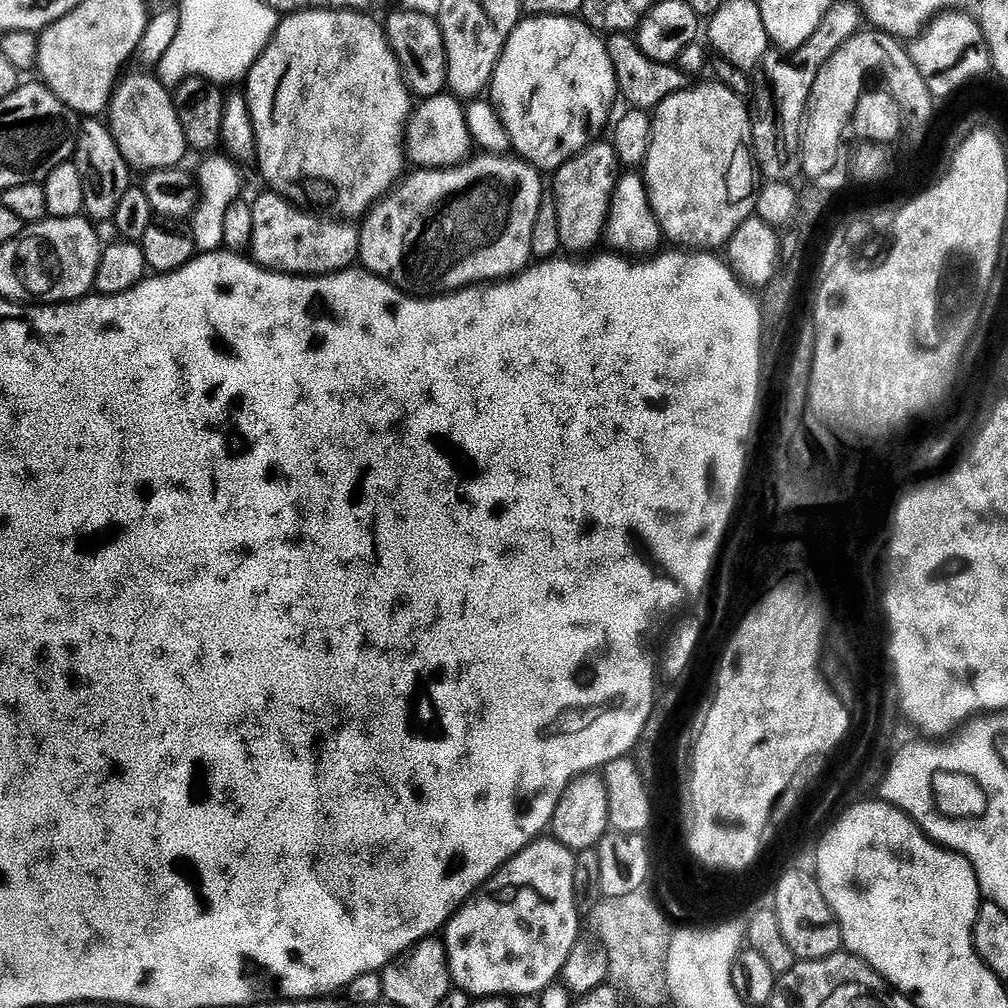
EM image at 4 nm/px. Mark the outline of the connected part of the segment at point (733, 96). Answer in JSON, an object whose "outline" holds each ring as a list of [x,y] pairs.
{"outline":[[[711,82],[711,84],[700,84],[695,88],[695,86],[689,86],[684,89],[683,92],[675,92],[670,98],[666,98],[666,102],[662,102],[660,105],[655,108],[655,110],[651,113],[652,118],[652,141],[650,142],[650,150],[648,151],[648,157],[644,159],[644,163],[642,165],[642,175],[644,177],[644,184],[648,188],[648,197],[650,198],[650,206],[654,210],[654,214],[658,218],[658,222],[660,223],[660,228],[664,231],[664,240],[670,242],[673,240],[673,245],[679,246],[684,250],[720,250],[727,245],[728,240],[734,233],[738,230],[738,226],[742,226],[742,222],[746,222],[749,216],[753,215],[756,210],[756,198],[755,195],[758,191],[758,183],[756,184],[756,180],[758,181],[758,169],[757,165],[754,163],[754,152],[750,145],[753,143],[753,121],[754,116],[753,113],[748,113],[748,108],[746,105],[745,97],[739,96],[732,89],[728,89],[724,84],[719,84],[717,82]]]}

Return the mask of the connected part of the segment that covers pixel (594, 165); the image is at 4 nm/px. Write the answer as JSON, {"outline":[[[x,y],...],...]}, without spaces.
{"outline":[[[592,142],[573,160],[568,160],[560,168],[555,169],[554,195],[558,210],[558,234],[561,249],[565,253],[588,254],[593,251],[591,248],[596,243],[601,243],[604,227],[608,221],[608,207],[612,201],[612,191],[616,189],[618,179],[616,168],[618,169],[618,161],[611,143]]]}

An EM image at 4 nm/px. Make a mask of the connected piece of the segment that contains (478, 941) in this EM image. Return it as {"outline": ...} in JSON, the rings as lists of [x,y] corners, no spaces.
{"outline":[[[537,838],[523,848],[520,853],[512,860],[508,860],[484,883],[483,888],[464,903],[463,908],[456,911],[452,919],[448,921],[442,932],[442,939],[446,950],[448,951],[448,965],[452,975],[453,985],[468,993],[472,998],[481,997],[505,997],[512,996],[532,996],[542,993],[544,989],[551,988],[557,983],[558,977],[563,973],[566,966],[566,958],[570,958],[570,950],[581,939],[580,936],[580,919],[582,913],[576,906],[576,895],[574,886],[574,870],[576,869],[576,853],[567,848],[565,844],[560,844],[555,838]]]}

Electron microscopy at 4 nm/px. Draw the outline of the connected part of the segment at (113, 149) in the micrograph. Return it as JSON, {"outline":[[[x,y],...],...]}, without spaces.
{"outline":[[[88,118],[81,123],[74,163],[78,166],[78,174],[82,174],[82,194],[87,219],[93,222],[113,219],[118,210],[118,202],[122,202],[122,194],[126,194],[130,187],[130,169],[126,158],[122,158],[122,150],[118,150],[118,142],[114,142],[112,132],[103,119]]]}

